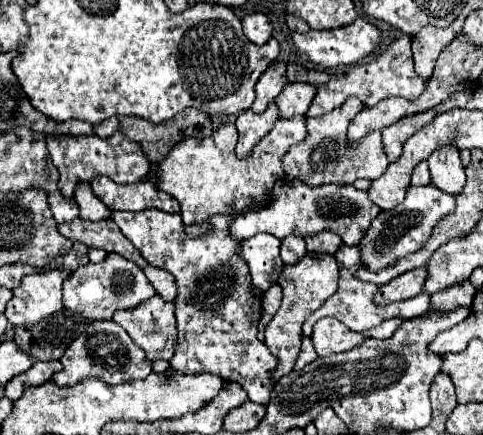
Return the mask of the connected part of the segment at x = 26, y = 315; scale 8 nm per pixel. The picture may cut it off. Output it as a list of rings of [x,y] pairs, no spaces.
[[[53,269],[47,273],[27,275],[23,283],[13,289],[13,299],[7,303],[5,317],[11,325],[33,325],[43,317],[59,311],[61,305],[61,283],[69,271]]]

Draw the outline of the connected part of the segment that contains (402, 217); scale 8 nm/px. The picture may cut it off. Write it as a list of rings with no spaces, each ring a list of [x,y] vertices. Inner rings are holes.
[[[435,185],[409,187],[403,203],[399,203],[391,211],[381,211],[379,217],[375,217],[375,221],[371,223],[369,231],[365,233],[363,241],[359,243],[361,265],[367,265],[371,271],[377,271],[377,269],[393,265],[399,257],[415,253],[417,249],[421,249],[427,243],[437,221],[451,215],[453,211],[455,211],[455,197],[439,191]]]

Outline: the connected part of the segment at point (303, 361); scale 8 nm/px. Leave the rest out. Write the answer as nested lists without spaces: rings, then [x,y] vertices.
[[[303,337],[301,341],[301,351],[299,351],[299,357],[297,357],[297,363],[295,363],[295,369],[303,369],[309,361],[315,361],[317,359],[317,353],[313,349],[313,343],[309,337]]]

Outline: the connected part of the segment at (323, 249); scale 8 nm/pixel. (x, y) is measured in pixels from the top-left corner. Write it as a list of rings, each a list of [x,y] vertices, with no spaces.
[[[321,231],[313,237],[307,237],[305,241],[307,241],[307,253],[309,255],[323,255],[323,253],[335,255],[337,249],[343,245],[343,241],[331,231]]]

